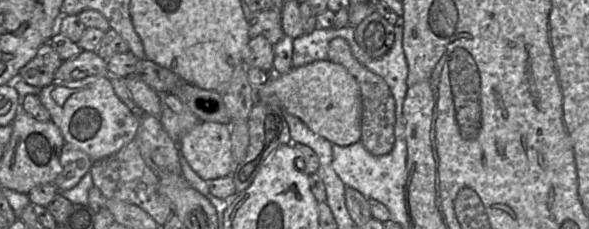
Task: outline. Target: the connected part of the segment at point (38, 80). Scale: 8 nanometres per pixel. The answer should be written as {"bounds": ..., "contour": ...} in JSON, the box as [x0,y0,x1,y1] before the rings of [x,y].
{"bounds":[19,42,62,88],"contour":[[[46,42],[35,57],[20,69],[19,77],[32,86],[43,88],[53,83],[55,72],[62,62],[57,51]]]}

